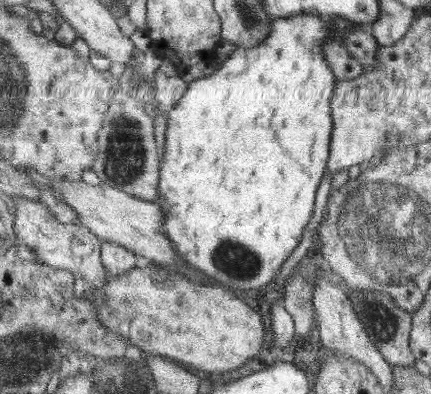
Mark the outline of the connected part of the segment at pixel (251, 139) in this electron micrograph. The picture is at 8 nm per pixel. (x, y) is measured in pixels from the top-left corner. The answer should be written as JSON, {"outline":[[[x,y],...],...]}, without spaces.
{"outline":[[[290,16],[274,18],[272,33],[266,41],[258,47],[250,49],[236,48],[229,57],[219,65],[219,69],[210,75],[197,78],[188,85],[186,93],[174,105],[167,115],[166,156],[161,162],[160,184],[158,184],[158,205],[165,213],[163,229],[166,236],[172,241],[179,259],[189,266],[203,272],[206,276],[216,279],[229,289],[260,289],[266,287],[277,278],[282,265],[294,253],[294,249],[302,243],[304,229],[312,221],[316,193],[322,181],[324,171],[331,154],[332,132],[334,132],[334,115],[332,109],[332,96],[336,92],[334,71],[330,69],[324,51],[320,45],[328,38],[332,39],[334,31],[329,22],[324,22],[322,16]]]}

